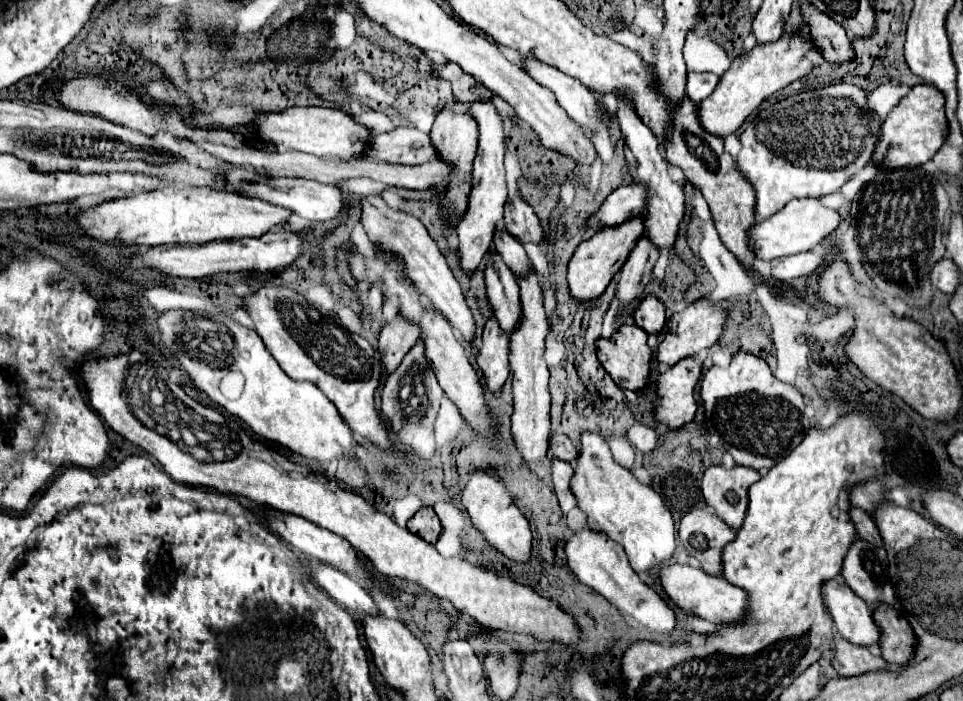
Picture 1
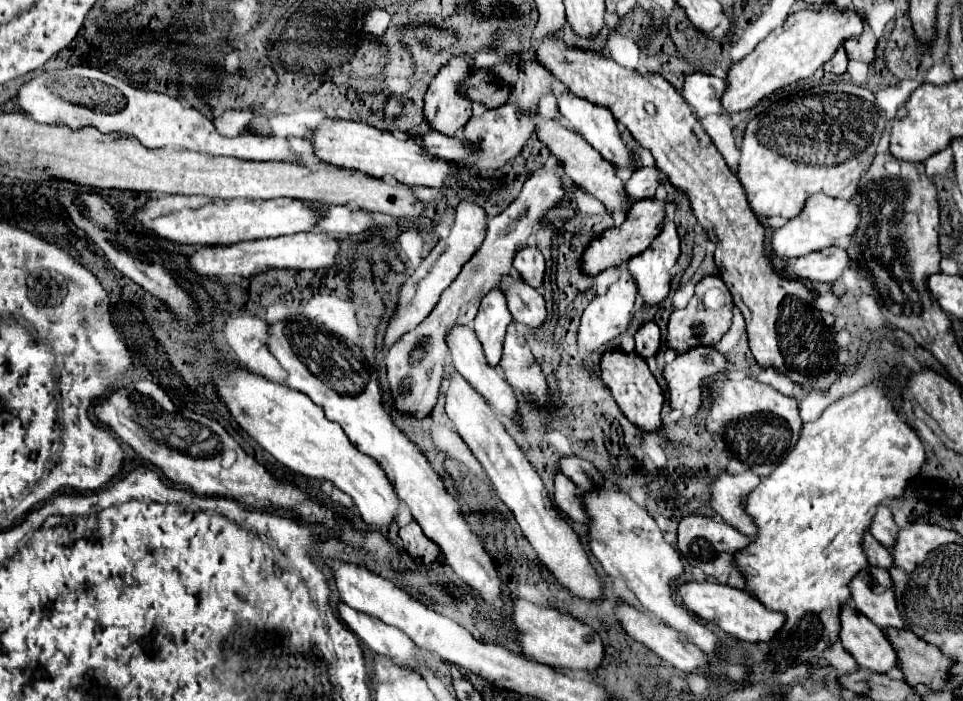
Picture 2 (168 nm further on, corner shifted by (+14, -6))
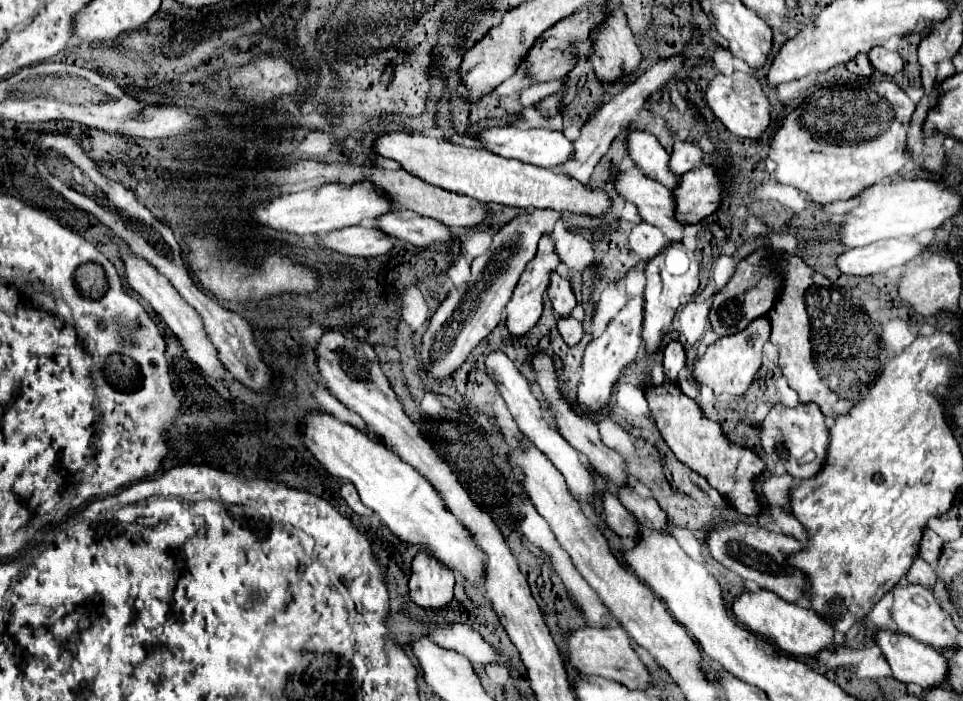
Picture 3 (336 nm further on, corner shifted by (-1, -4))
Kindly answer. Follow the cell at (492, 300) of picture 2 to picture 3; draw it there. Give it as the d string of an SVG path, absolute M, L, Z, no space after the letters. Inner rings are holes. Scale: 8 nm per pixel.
M544 234L538 242L538 252L536 256L528 262L526 270L522 272L516 288L514 288L514 294L506 306L506 312L508 312L508 318L506 318L506 324L508 324L508 330L514 334L514 336L522 336L526 334L540 318L542 314L542 304L544 304L544 292L548 288L548 280L550 280L550 274L558 268L560 264L560 258L558 254L554 252L554 244L550 240L550 234Z

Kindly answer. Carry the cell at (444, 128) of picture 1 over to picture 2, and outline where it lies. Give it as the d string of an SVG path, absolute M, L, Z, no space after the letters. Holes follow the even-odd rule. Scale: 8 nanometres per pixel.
M457 56L453 58L447 66L443 66L439 70L439 74L431 80L429 88L427 88L427 94L425 94L425 106L423 106L423 114L425 114L425 120L429 124L431 130L437 130L441 134L447 134L451 138L457 136L457 132L461 128L465 128L467 120L471 118L471 102L461 98L457 88L461 84L461 80L473 70L473 58L469 62L465 62L465 56Z

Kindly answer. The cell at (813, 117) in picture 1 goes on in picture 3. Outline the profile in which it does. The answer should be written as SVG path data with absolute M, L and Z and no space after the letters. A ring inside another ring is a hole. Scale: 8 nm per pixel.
M882 80L820 88L798 108L786 114L780 128L776 130L770 142L770 160L776 162L774 174L780 184L808 192L810 198L818 204L830 204L836 200L848 200L852 196L858 196L872 184L892 174L898 174L910 162L910 154L906 150L906 130L916 110L916 104L894 82Z

